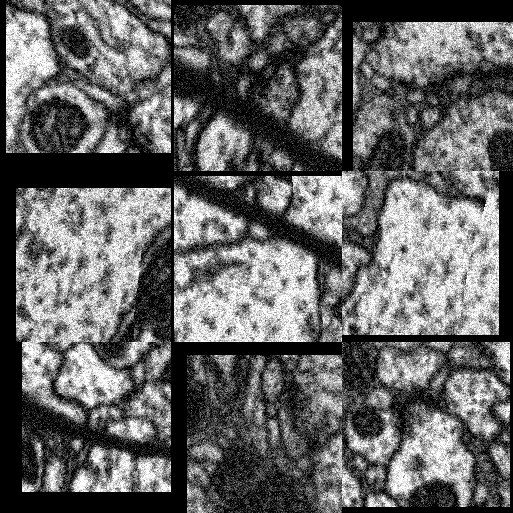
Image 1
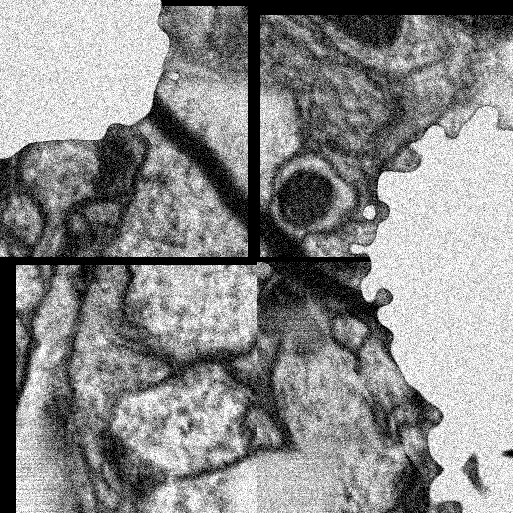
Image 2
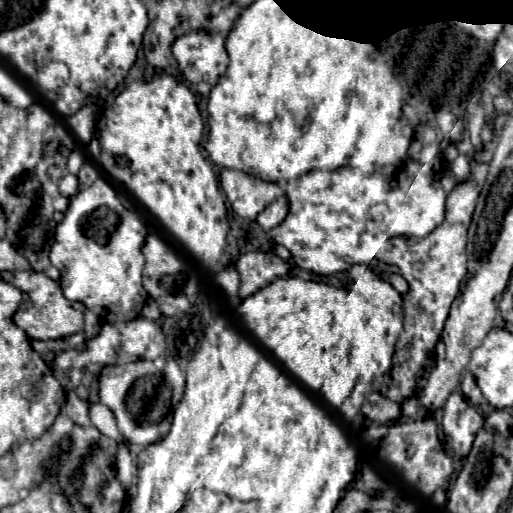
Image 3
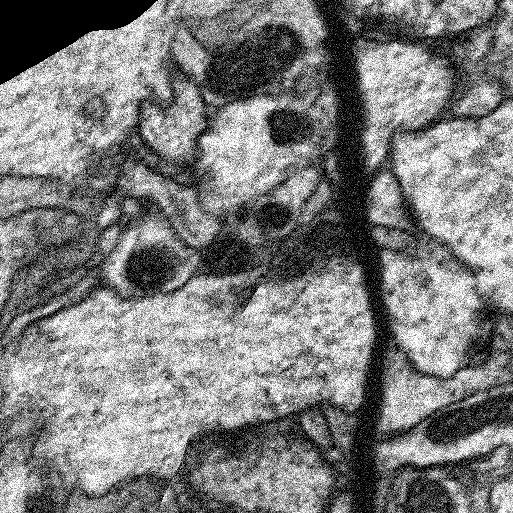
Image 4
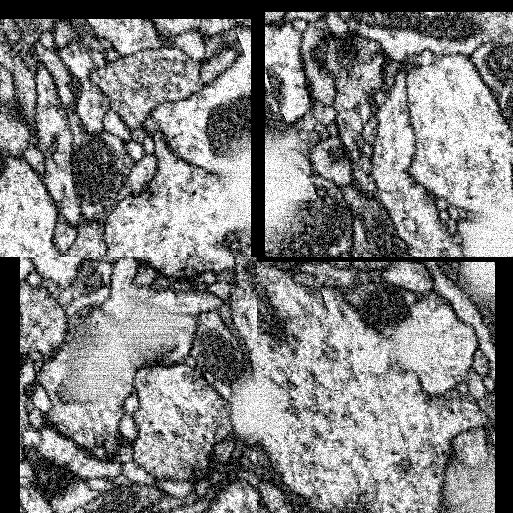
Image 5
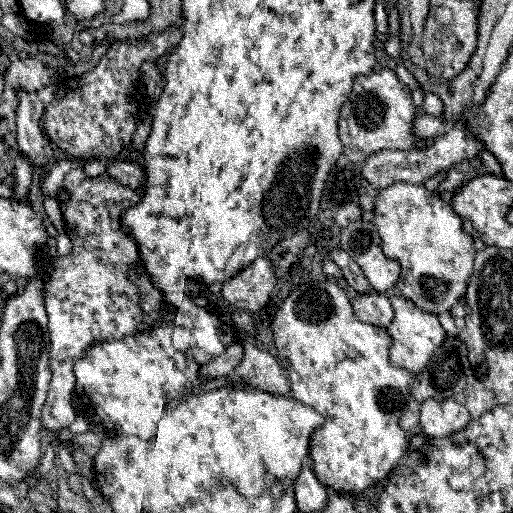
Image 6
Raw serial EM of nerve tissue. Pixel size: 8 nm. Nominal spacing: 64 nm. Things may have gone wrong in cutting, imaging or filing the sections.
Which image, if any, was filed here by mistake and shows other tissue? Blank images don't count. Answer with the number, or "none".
5

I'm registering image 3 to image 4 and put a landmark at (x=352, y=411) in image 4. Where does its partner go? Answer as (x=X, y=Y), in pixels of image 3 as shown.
(x=388, y=365)

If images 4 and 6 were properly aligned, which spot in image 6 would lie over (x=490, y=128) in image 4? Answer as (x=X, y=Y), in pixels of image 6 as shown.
(x=280, y=490)

